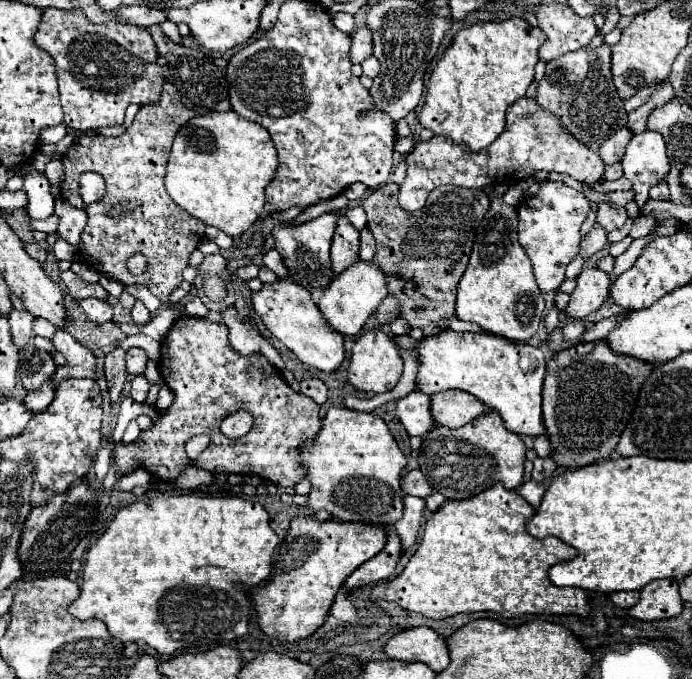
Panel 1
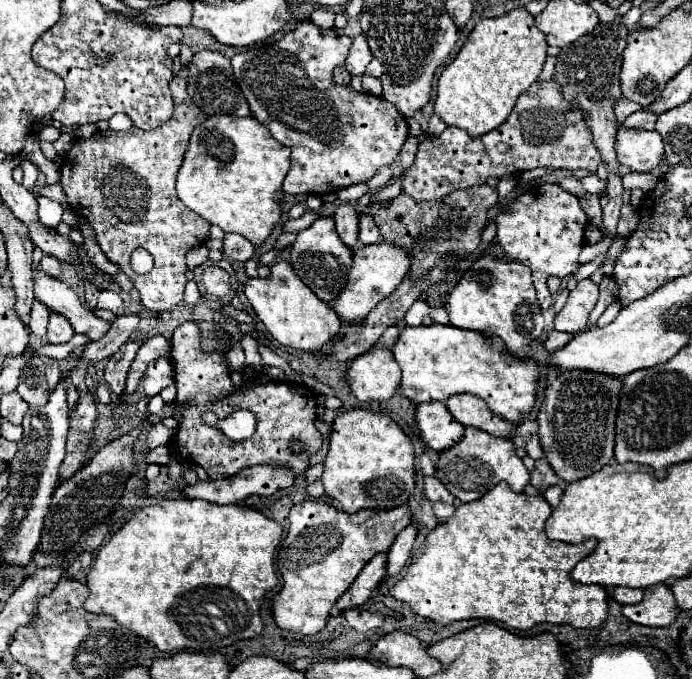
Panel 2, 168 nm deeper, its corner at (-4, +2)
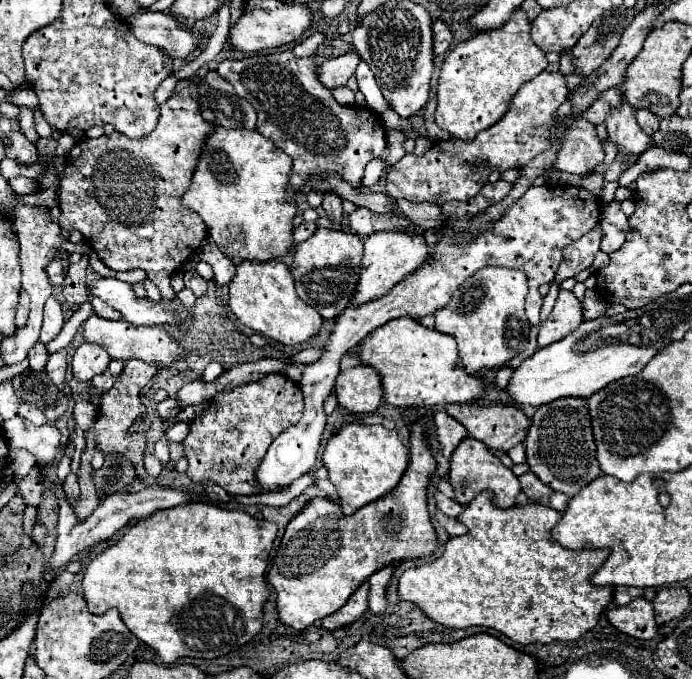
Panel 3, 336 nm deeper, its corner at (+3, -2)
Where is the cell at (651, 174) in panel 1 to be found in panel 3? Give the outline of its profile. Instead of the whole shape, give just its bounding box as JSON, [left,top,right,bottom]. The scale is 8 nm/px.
[605,101,651,157]

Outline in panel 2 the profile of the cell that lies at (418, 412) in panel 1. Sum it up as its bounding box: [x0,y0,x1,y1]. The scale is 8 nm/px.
[416,403,464,451]

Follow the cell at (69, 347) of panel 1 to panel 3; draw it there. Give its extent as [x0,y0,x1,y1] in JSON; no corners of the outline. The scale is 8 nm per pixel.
[41,297,63,343]

